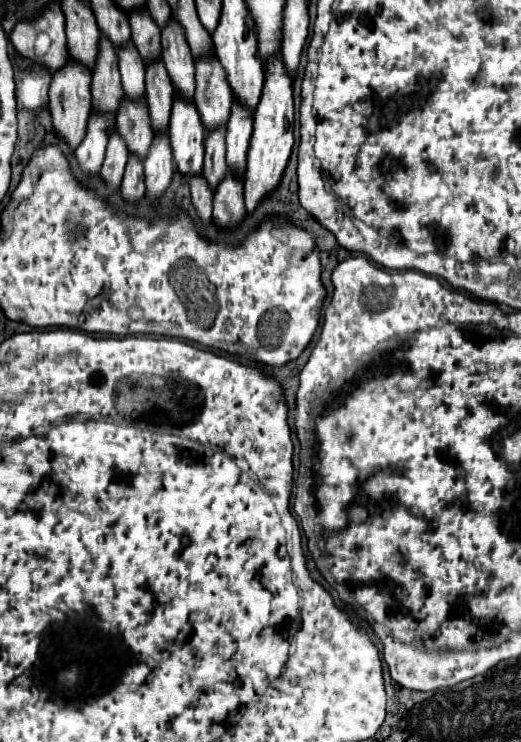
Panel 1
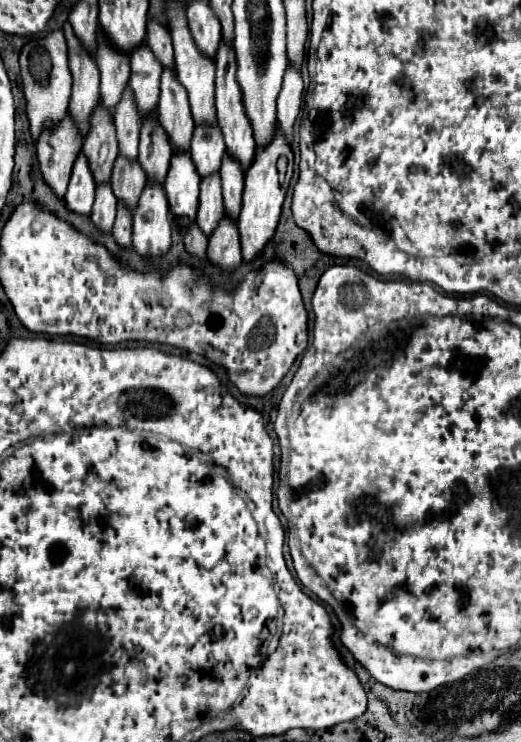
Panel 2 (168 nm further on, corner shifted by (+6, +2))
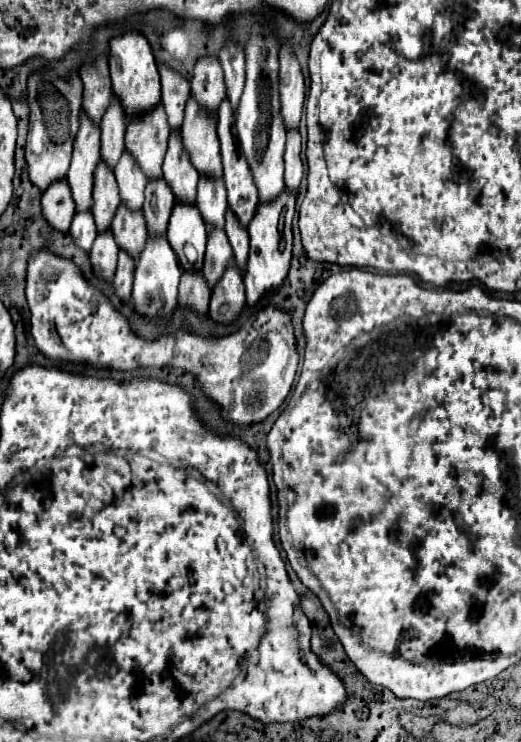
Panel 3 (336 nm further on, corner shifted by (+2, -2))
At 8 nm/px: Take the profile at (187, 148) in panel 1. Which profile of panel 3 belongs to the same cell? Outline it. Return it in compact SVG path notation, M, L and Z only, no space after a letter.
M175 201L167 225L167 241L177 253L183 269L201 269L207 243L207 225L195 203Z

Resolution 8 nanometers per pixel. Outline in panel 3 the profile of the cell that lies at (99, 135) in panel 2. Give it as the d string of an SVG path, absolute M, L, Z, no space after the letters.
M101 161L95 169L95 181L93 181L93 217L97 231L105 231L111 225L111 215L115 215L115 207L121 203L117 179L113 175L113 169Z

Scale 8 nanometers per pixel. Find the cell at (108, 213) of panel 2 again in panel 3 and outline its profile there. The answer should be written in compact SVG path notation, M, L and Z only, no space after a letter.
M111 229L99 233L93 247L91 247L91 263L93 263L95 275L101 275L105 279L113 279L115 265L117 265L117 253L119 253L119 247L115 243Z

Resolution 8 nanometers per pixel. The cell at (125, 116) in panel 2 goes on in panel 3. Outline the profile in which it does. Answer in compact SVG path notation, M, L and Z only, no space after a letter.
M123 151L119 163L115 165L115 177L121 191L121 199L127 203L127 207L139 207L143 205L143 189L147 183L147 177L143 175L139 163L131 157L131 153Z

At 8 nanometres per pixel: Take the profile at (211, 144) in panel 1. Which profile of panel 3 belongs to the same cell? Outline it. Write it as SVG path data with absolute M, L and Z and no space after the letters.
M209 227L203 271L209 277L211 287L215 285L215 279L219 279L219 271L223 271L223 267L227 267L227 263L231 263L231 259L233 259L233 251L231 251L225 231L219 227Z

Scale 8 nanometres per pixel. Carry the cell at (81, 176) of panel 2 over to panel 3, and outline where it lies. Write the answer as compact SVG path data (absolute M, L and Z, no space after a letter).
M91 209L77 211L77 213L73 215L71 235L75 237L75 241L79 243L81 249L85 249L85 251L91 249L91 243L93 243L95 235L97 235L97 227L95 227L95 221L93 221L93 215L91 215Z

